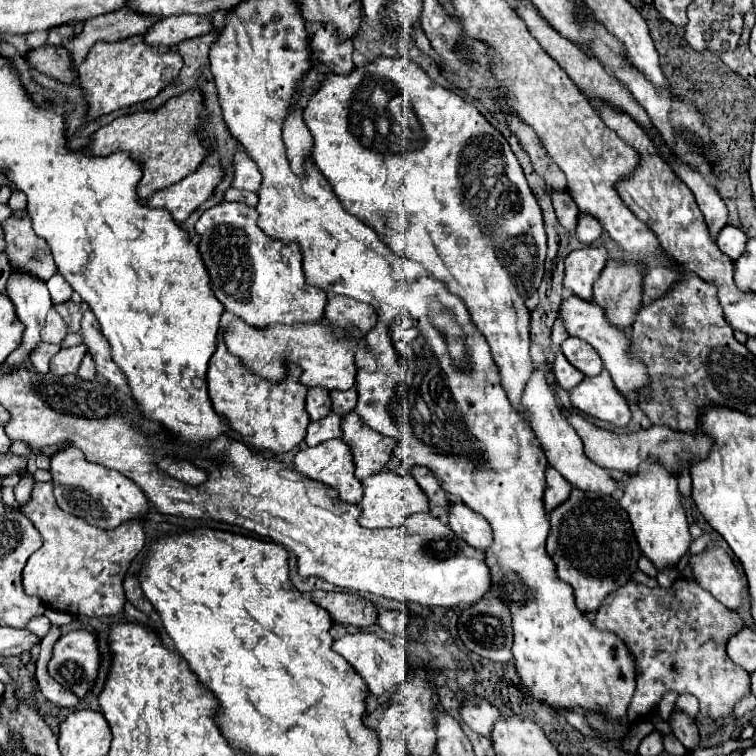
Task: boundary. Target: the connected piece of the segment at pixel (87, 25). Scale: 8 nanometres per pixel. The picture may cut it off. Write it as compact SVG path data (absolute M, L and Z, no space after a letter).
M112 11L84 21L82 33L70 43L70 53L74 63L80 65L94 43L98 41L118 41L132 35L142 35L154 25L156 19L150 15L134 15L134 11Z

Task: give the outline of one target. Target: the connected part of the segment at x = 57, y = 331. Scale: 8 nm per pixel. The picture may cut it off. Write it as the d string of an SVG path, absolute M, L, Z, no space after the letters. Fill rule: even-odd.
M50 309L46 315L46 323L40 331L40 339L46 343L60 343L64 337L66 337L66 323L54 309Z

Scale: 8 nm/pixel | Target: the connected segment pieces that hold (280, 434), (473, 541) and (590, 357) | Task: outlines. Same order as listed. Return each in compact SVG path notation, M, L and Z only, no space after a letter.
M220 339L216 353L208 367L208 395L214 411L224 417L232 429L252 451L270 451L274 455L286 453L300 445L306 437L310 417L306 415L306 393L308 389L298 381L298 367L288 367L288 377L282 383L268 383L252 375L238 357L230 355Z
M450 501L450 527L456 531L458 537L462 537L468 545L478 547L480 551L486 551L492 543L492 531L486 519L470 511L464 503L460 501Z
M568 337L562 343L562 353L566 355L566 359L584 375L598 375L604 367L602 367L602 359L600 355L582 339L578 337Z

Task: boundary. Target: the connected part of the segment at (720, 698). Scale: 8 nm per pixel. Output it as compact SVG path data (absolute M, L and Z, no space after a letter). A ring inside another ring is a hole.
M678 579L668 589L662 589L662 587L648 589L646 585L640 585L634 581L626 583L622 587L618 587L618 591L612 591L604 599L602 607L596 611L594 625L598 629L606 629L606 631L616 633L628 645L632 655L636 657L636 667L638 667L636 683L638 683L638 687L636 687L636 693L630 703L630 721L632 723L646 719L658 707L662 695L670 689L698 697L700 713L706 717L712 717L716 721L732 715L736 701L740 701L746 693L750 693L750 675L746 671L742 671L742 667L732 663L730 657L726 655L728 639L734 633L738 633L740 629L744 629L744 623L736 611L726 609L720 601L716 601L696 581Z

